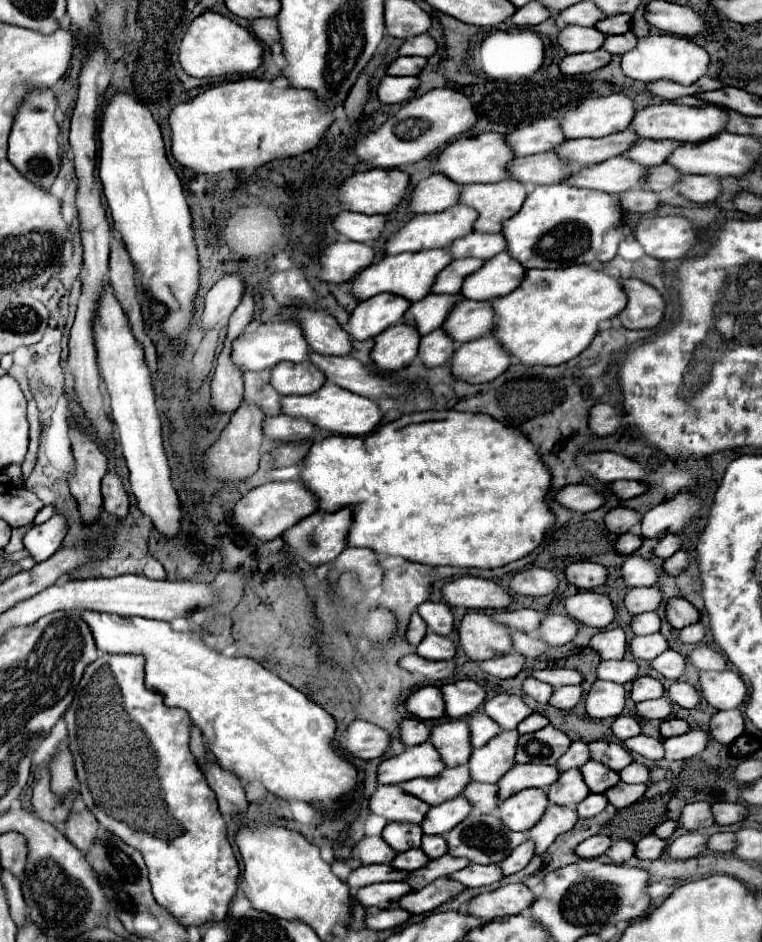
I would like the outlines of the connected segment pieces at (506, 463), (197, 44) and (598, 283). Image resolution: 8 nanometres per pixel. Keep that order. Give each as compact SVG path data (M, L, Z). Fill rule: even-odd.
M448 410L448 416L442 418L440 412L416 412L416 414L400 416L398 420L392 420L388 424L382 424L378 426L376 432L366 436L328 436L312 444L302 466L304 468L300 472L300 480L316 496L316 500L320 500L322 510L338 510L348 506L354 512L352 526L346 536L348 546L362 546L374 550L376 554L400 556L428 566L462 566L462 568L506 566L532 552L542 542L544 532L554 524L554 514L544 502L544 496L550 488L550 472L540 460L538 448L532 442L528 442L528 438L518 430L510 430L508 426L496 422L494 418L488 418L486 414L466 414L466 412Z
M204 12L188 26L178 48L178 62L184 68L184 72L194 78L254 72L262 62L262 46L252 32L238 26L230 18L224 18L216 12Z
M592 266L526 270L522 284L514 292L494 298L494 336L524 366L556 366L588 348L600 330L600 322L614 318L624 306L626 294L620 280Z

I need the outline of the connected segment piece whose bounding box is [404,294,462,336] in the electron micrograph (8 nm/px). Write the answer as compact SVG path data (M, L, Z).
M428 294L426 298L412 302L410 308L404 314L404 324L414 326L420 336L440 328L440 324L446 320L446 314L452 310L452 306L462 300L460 294L448 296L448 294Z

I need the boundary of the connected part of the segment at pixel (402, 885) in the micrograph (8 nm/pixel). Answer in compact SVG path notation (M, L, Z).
M384 882L384 884L370 884L358 890L356 900L364 908L390 908L394 906L404 894L410 892L410 886L406 882Z

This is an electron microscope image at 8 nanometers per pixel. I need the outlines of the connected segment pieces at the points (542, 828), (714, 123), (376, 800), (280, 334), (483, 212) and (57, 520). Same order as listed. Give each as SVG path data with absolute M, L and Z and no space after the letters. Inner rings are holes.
M550 804L540 818L536 826L526 830L526 838L534 842L536 854L544 854L544 850L556 840L556 836L572 830L572 826L578 822L578 814L574 808L568 806L556 806Z
M662 102L656 106L646 106L636 112L636 118L632 118L630 128L640 134L642 138L650 140L678 140L678 142L702 142L716 134L720 134L726 128L726 112L718 106L706 104L706 106L678 106L672 102Z
M378 786L368 800L368 808L388 822L420 824L430 806L420 802L420 798L406 794L400 786Z
M274 320L274 322L264 322L258 324L256 328L240 334L234 342L232 342L232 352L230 358L232 362L242 370L242 372L258 372L258 370L266 370L276 366L282 360L290 360L290 362L306 362L310 354L308 342L302 334L302 330L298 328L298 324L294 320Z
M502 180L494 184L466 184L460 192L460 204L478 212L474 222L476 232L496 234L502 230L502 220L516 214L526 198L526 190L516 180Z
M54 514L48 522L40 526L32 526L24 536L24 548L30 552L34 562L48 560L62 544L66 534L66 518L62 514Z

